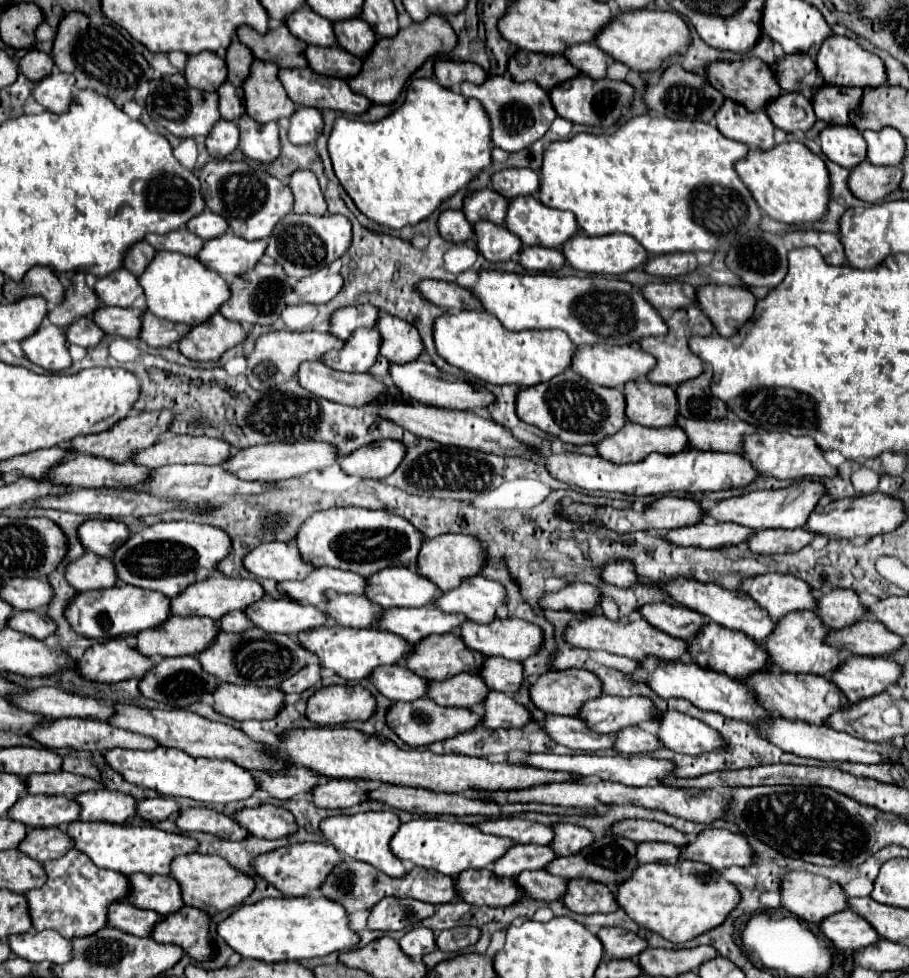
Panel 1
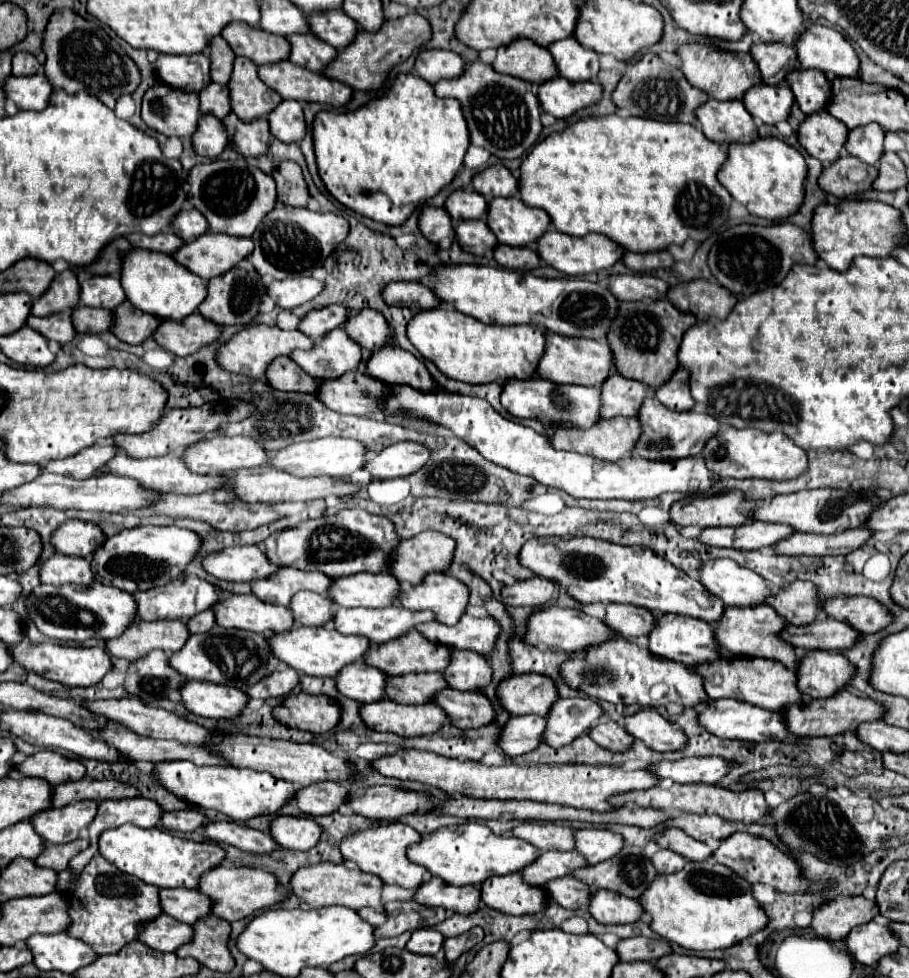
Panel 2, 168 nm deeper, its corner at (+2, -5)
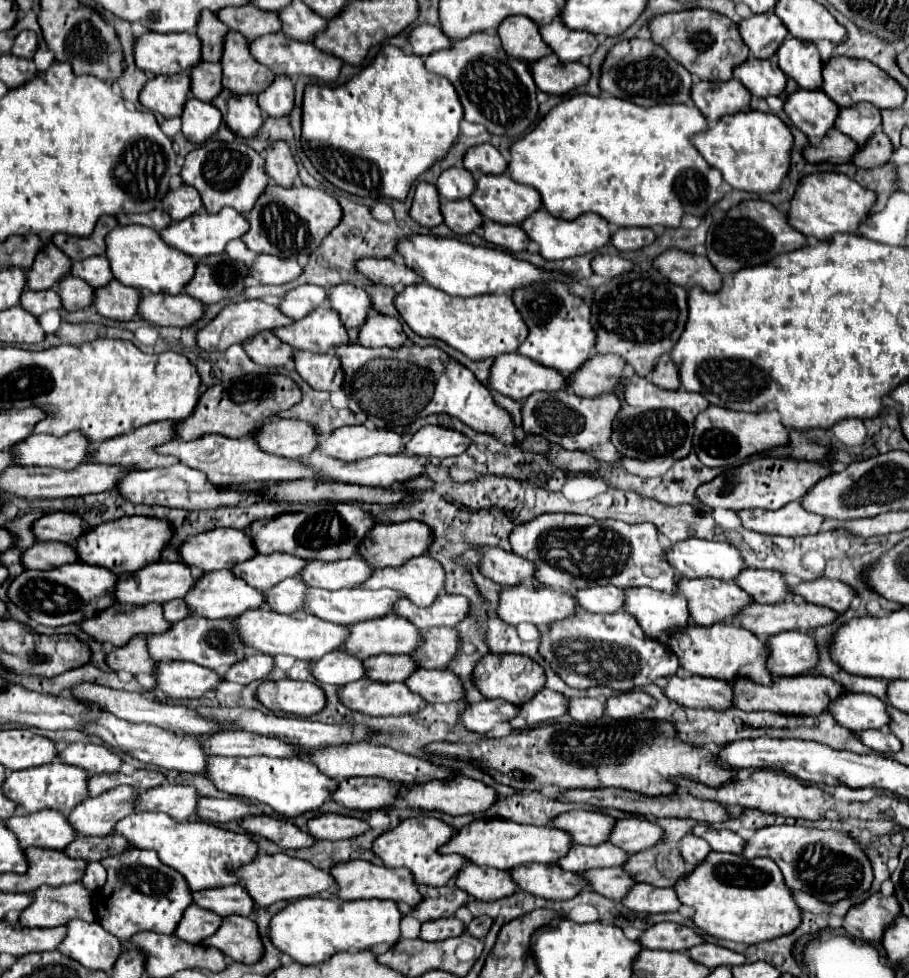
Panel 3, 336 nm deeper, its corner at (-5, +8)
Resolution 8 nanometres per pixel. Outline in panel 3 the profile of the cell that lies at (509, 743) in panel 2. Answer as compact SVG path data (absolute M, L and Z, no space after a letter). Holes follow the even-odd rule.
M483 700L479 704L469 704L461 720L471 732L489 736L495 724L509 722L509 716L517 716L517 708L519 706L505 700Z

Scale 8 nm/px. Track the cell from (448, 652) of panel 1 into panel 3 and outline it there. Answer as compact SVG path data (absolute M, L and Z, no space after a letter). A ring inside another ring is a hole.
M397 614L355 624L349 630L351 636L343 644L343 650L359 660L367 660L377 654L409 654L423 644L419 628Z

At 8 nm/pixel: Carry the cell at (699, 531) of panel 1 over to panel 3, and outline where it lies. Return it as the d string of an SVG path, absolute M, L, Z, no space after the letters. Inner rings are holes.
M789 502L779 510L741 510L737 516L747 530L779 536L817 534L823 524L821 516L807 512L799 502Z

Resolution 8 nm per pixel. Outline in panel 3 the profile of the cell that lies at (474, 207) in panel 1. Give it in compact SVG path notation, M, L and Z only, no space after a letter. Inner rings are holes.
M449 168L437 180L437 190L443 200L463 200L469 198L477 188L471 172L465 168Z

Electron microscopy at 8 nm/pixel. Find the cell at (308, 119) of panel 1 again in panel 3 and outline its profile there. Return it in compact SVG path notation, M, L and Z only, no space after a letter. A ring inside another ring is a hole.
M275 76L273 84L257 96L257 102L267 116L289 116L295 108L295 88L289 76Z

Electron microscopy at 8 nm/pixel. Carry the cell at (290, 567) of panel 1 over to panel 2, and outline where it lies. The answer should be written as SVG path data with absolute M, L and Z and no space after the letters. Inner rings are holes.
M238 545L214 551L202 557L202 567L206 573L220 581L254 581L258 577L268 577L276 573L274 565L266 561L266 555L258 545Z

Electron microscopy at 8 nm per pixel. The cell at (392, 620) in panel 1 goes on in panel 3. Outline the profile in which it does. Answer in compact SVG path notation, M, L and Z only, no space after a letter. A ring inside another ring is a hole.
M309 588L307 592L307 608L311 610L311 614L327 620L327 622L335 622L335 624L345 624L345 626L353 626L365 620L375 620L381 616L387 616L393 612L395 604L401 600L401 592L397 590L367 590L367 588L351 588L351 590L317 590L317 588Z

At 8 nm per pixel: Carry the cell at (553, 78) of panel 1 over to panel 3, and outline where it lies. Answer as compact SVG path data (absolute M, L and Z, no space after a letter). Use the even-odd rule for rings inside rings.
M509 16L499 26L499 38L505 52L527 62L549 56L549 46L541 40L539 26L525 16Z

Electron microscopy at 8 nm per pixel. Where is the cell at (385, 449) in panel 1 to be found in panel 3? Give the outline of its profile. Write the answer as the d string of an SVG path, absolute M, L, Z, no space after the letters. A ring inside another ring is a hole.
M425 426L411 436L405 444L405 454L421 456L421 458L447 458L459 456L467 450L471 440L465 434L455 430L447 430L443 426Z

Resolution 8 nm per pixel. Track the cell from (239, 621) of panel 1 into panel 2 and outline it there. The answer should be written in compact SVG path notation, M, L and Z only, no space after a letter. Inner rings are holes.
M210 611L198 613L198 615L190 617L184 625L186 625L188 633L206 633L208 629L214 627L214 613L210 613Z

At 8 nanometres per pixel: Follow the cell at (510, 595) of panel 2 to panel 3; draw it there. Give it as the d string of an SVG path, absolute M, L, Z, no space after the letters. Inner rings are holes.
M483 548L483 562L479 570L485 578L501 584L501 586L519 586L527 578L535 578L537 564L531 560L523 560L517 554L505 552L501 548Z

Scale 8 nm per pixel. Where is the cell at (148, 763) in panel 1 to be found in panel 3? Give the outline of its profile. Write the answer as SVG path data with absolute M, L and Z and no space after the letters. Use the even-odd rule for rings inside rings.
M209 756L209 768L205 768L205 776L215 784L215 788L233 794L237 798L245 798L249 802L269 804L275 812L283 816L299 816L303 812L319 808L337 788L337 780L327 778L317 770L315 764L301 758L281 760L271 756L253 756L253 758Z

